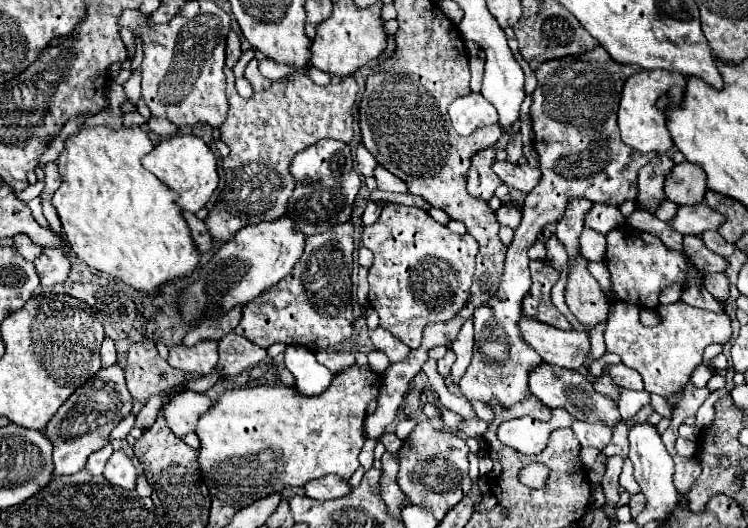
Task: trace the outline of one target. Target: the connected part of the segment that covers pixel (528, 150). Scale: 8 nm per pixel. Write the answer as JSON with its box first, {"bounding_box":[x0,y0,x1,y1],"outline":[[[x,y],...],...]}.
{"bounding_box":[494,146,540,192],"outline":[[[523,146],[523,154],[528,158],[528,164],[510,164],[510,162],[494,162],[494,172],[502,178],[504,184],[520,190],[520,192],[532,192],[534,186],[540,182],[540,168],[538,168],[538,155],[532,146]]]}

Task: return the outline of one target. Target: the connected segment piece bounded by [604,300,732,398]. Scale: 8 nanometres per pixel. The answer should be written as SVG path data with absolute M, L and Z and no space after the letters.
M682 300L670 306L660 306L662 324L654 328L646 328L640 323L640 307L628 302L616 302L610 306L604 341L606 351L618 354L622 364L636 370L646 384L650 394L658 396L674 396L682 390L682 386L690 380L696 366L702 362L704 348L708 344L726 344L732 338L730 318L726 312L708 312L700 308L692 308Z

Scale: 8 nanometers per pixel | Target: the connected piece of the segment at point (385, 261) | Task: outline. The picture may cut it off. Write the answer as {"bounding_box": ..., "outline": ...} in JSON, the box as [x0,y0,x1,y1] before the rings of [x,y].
{"bounding_box":[362,204,478,348],"outline":[[[386,204],[376,224],[364,226],[362,244],[374,254],[368,302],[378,312],[380,326],[408,348],[420,346],[426,324],[454,318],[468,300],[478,242],[470,234],[450,232],[426,210]]]}

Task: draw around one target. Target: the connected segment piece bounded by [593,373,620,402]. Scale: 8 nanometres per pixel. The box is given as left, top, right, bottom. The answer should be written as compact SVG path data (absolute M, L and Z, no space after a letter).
M602 373L593 384L593 388L605 395L610 397L614 402L618 402L618 396L620 396L620 386L614 384L612 379L606 374Z

